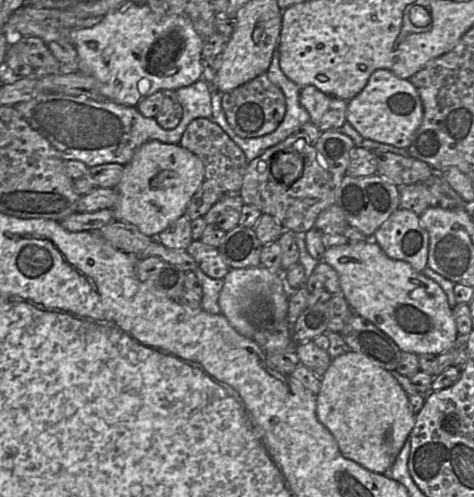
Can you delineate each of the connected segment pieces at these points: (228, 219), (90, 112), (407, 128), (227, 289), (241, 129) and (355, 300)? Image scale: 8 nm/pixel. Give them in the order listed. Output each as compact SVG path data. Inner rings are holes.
M226 194L202 218L207 225L228 232L239 225L243 205L239 194Z
M203 78L176 90L183 114L179 124L170 130L162 128L155 118L144 117L136 107L115 102L102 102L85 95L68 95L41 92L14 107L29 125L44 136L64 160L79 160L88 167L119 163L123 166L145 142L158 140L162 143L179 144L188 124L196 118L211 119L212 86Z
M387 69L372 72L363 90L347 103L346 121L362 137L397 148L408 148L423 119L423 104L416 87Z
M264 266L230 269L223 279L218 304L221 313L230 325L241 335L253 339L256 326L251 321L251 305L256 296L264 296L272 308L275 320L282 321L288 316L289 289L281 272L273 272Z
M263 73L254 79L222 94L222 108L234 132L242 138L255 138L272 133L286 113L286 100L282 90Z
M372 237L368 238L371 239L327 248L323 257L323 261L338 273L342 293L353 313L370 321L387 334L402 352L438 356L455 347L457 327L441 287L422 272L415 271L407 262L389 258Z

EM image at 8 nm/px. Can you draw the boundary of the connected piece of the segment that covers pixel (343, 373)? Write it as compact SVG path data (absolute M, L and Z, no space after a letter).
M352 350L333 359L320 382L317 417L336 440L342 456L387 476L415 424L408 395L390 372Z

